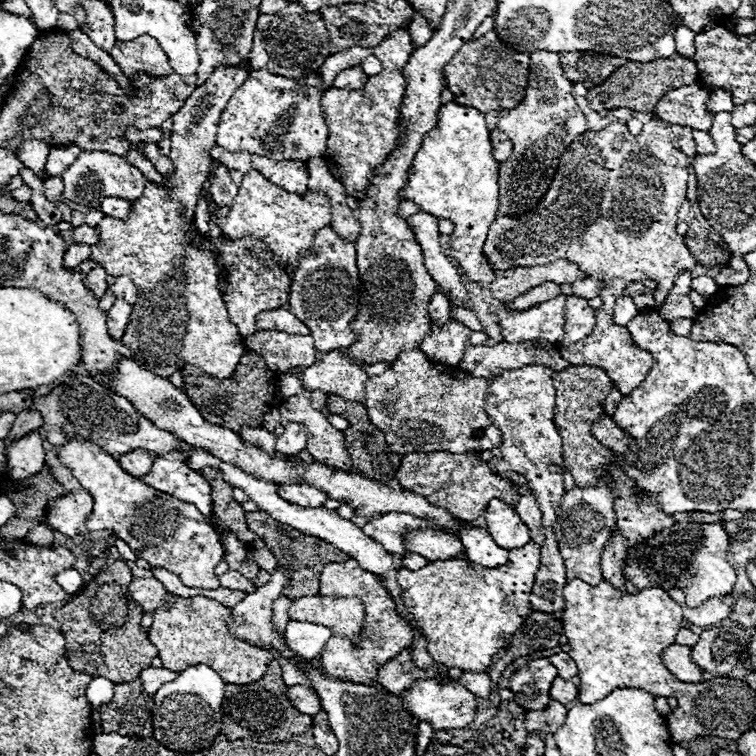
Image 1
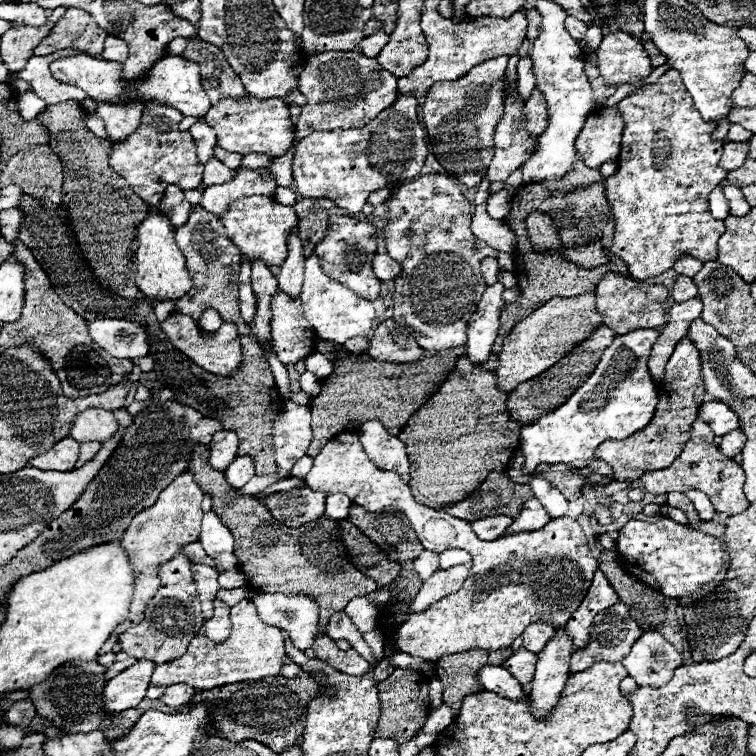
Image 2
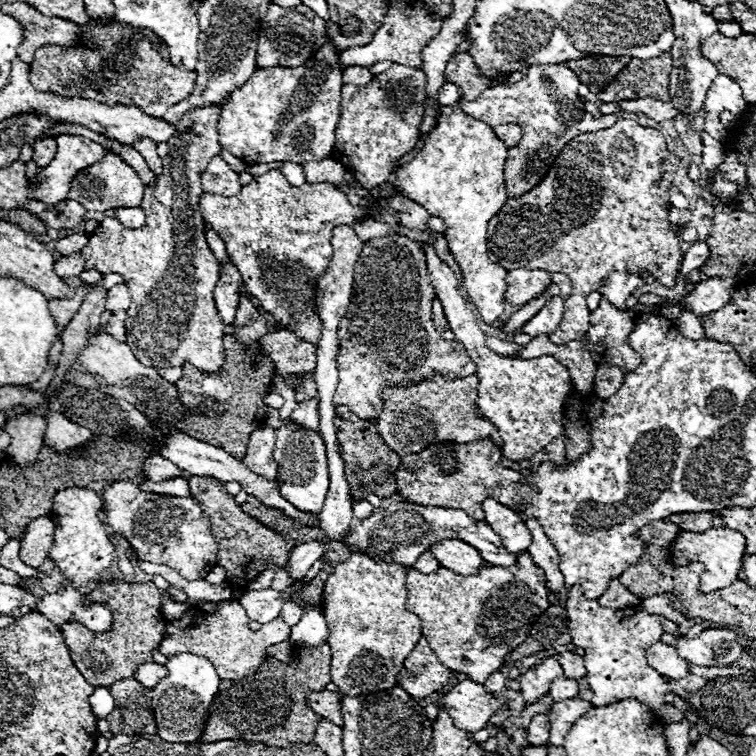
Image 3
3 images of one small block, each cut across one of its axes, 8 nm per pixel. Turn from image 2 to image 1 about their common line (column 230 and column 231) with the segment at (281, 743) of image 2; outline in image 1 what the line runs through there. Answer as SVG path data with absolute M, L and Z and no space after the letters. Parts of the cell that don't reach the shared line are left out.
M278 660L268 664L268 674L252 684L226 684L224 690L224 718L222 734L232 740L254 740L254 742L282 742L294 736L302 736L312 726L312 716L298 712L286 696L288 686L282 680L282 668Z

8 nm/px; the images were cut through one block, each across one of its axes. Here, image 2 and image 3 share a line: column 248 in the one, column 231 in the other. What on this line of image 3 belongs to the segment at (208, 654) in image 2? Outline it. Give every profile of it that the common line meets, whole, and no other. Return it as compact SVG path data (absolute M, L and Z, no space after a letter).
M236 600L196 604L192 606L192 612L184 614L180 620L166 620L164 626L164 638L158 648L164 656L188 652L208 658L222 680L238 680L254 674L266 660L266 648L284 642L290 636L290 626L282 618L264 624L256 632L250 630L246 610Z

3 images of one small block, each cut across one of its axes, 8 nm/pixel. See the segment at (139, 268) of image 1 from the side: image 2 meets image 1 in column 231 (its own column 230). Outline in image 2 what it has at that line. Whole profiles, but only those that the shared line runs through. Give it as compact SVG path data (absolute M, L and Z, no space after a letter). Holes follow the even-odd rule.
M192 36L184 56L200 64L202 86L208 92L212 104L220 102L222 98L238 98L246 94L238 74L230 68L224 54L216 46ZM172 312L162 324L162 330L166 332L166 336L170 338L170 342L182 352L186 354L192 362L196 362L200 368L212 372L212 374L220 374L220 376L232 376L240 366L242 366L242 344L240 344L240 332L236 328L234 322L222 322L222 326L218 330L212 332L212 336L204 336L202 330L198 328L198 324L180 312Z

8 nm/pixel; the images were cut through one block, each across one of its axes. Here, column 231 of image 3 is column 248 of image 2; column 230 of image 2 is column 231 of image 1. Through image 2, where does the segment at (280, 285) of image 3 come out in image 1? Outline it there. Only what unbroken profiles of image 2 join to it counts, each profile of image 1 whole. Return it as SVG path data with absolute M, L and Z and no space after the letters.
M252 170L244 176L240 184L240 192L230 206L216 206L212 202L210 214L214 222L220 226L222 234L230 240L240 240L244 236L252 236L264 242L264 246L274 254L274 260L282 268L296 268L298 258L310 252L312 240L320 228L330 226L332 222L332 204L330 198L322 192L306 190L306 196L286 192L264 178L258 170Z

